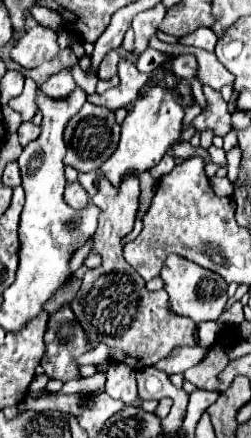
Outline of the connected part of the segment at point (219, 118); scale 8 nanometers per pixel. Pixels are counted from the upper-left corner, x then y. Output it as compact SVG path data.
M203 87L205 97L207 97L207 109L193 119L193 125L199 131L207 131L211 129L215 135L223 137L223 131L231 129L231 113L227 111L227 101L221 97L219 91L211 89L211 87Z

